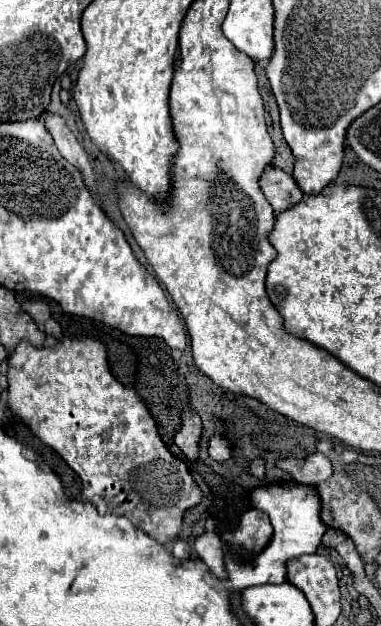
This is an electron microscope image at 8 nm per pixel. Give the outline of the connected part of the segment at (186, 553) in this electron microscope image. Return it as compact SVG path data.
M177 539L173 543L173 557L179 559L179 561L187 561L191 557L191 545L183 539Z

